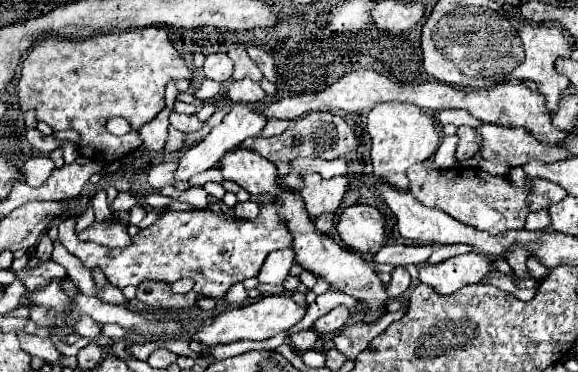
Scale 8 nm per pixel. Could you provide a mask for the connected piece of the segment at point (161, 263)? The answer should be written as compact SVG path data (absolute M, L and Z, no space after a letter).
M268 203L260 209L256 221L224 219L210 211L162 211L160 217L144 231L134 235L132 243L124 249L108 249L102 245L80 241L76 235L76 217L60 221L58 241L68 253L76 255L86 269L100 269L110 285L124 289L126 285L140 285L146 279L174 283L182 277L194 279L198 297L222 299L226 291L248 279L256 277L266 255L276 249L292 245L292 237L278 217L278 205Z

